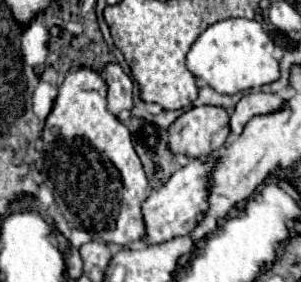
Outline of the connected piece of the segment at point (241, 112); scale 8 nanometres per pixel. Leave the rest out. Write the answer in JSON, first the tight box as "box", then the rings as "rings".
{"box":[230,93,284,135],"rings":[[[246,93],[234,113],[230,115],[230,131],[234,135],[240,135],[244,131],[244,125],[252,119],[252,115],[264,115],[268,111],[276,111],[276,107],[280,107],[280,103],[284,103],[282,97],[278,97],[276,93]]]}

